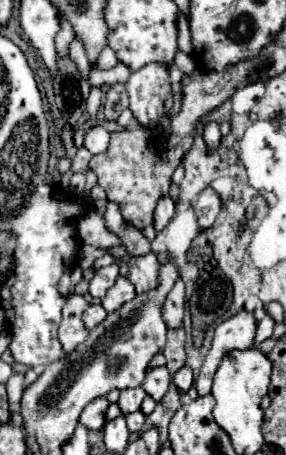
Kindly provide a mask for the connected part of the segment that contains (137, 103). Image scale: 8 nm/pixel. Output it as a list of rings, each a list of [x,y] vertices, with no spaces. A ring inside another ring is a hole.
[[[148,64],[132,72],[126,82],[130,96],[130,110],[140,126],[154,128],[164,118],[164,98],[170,94],[168,68],[162,64]]]

